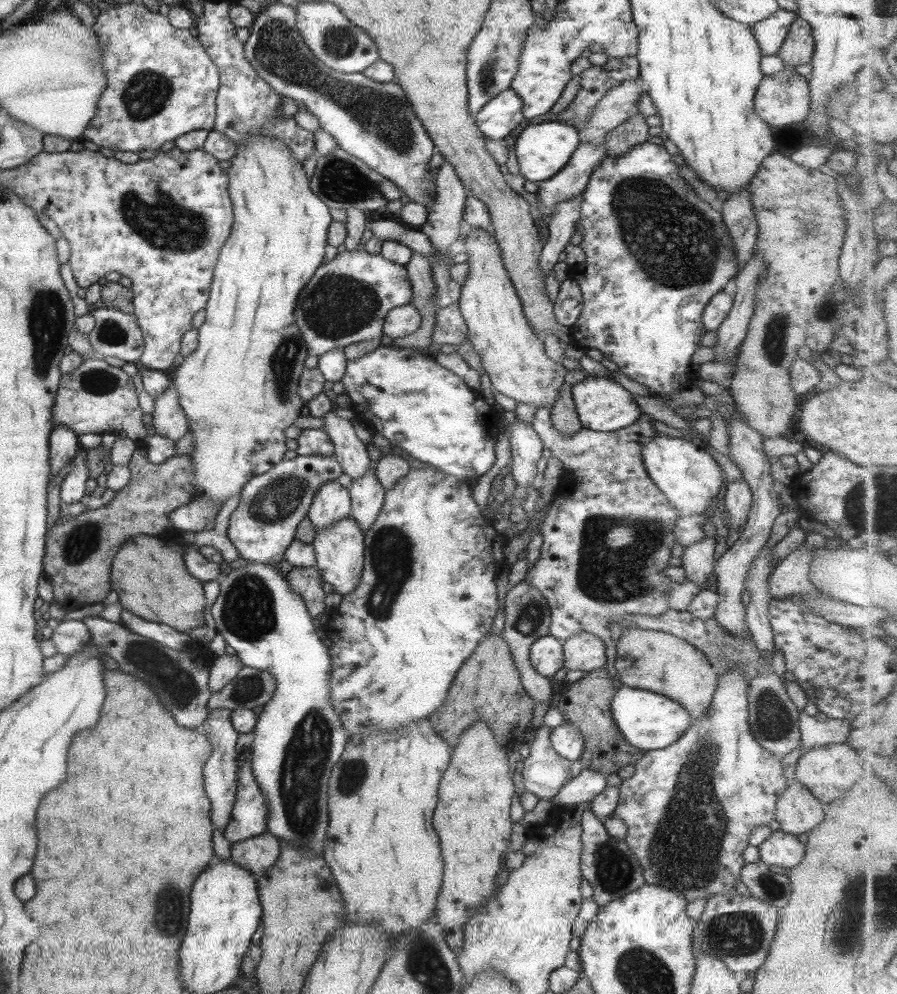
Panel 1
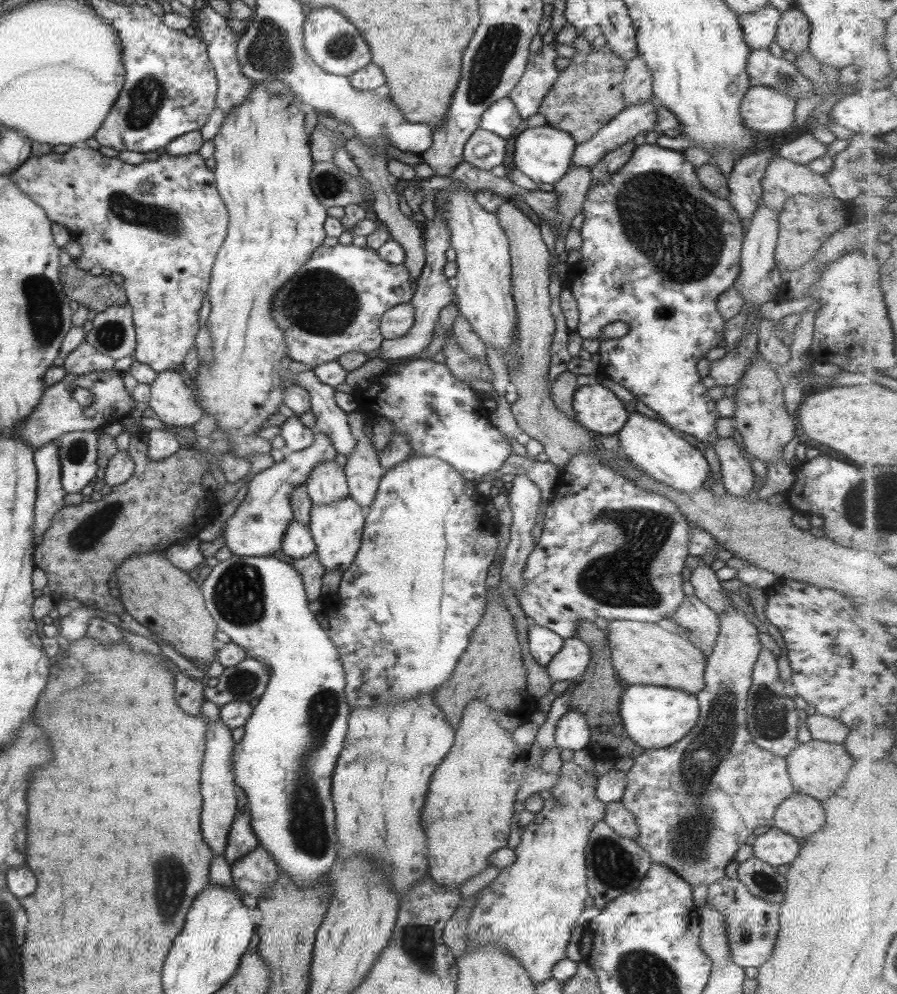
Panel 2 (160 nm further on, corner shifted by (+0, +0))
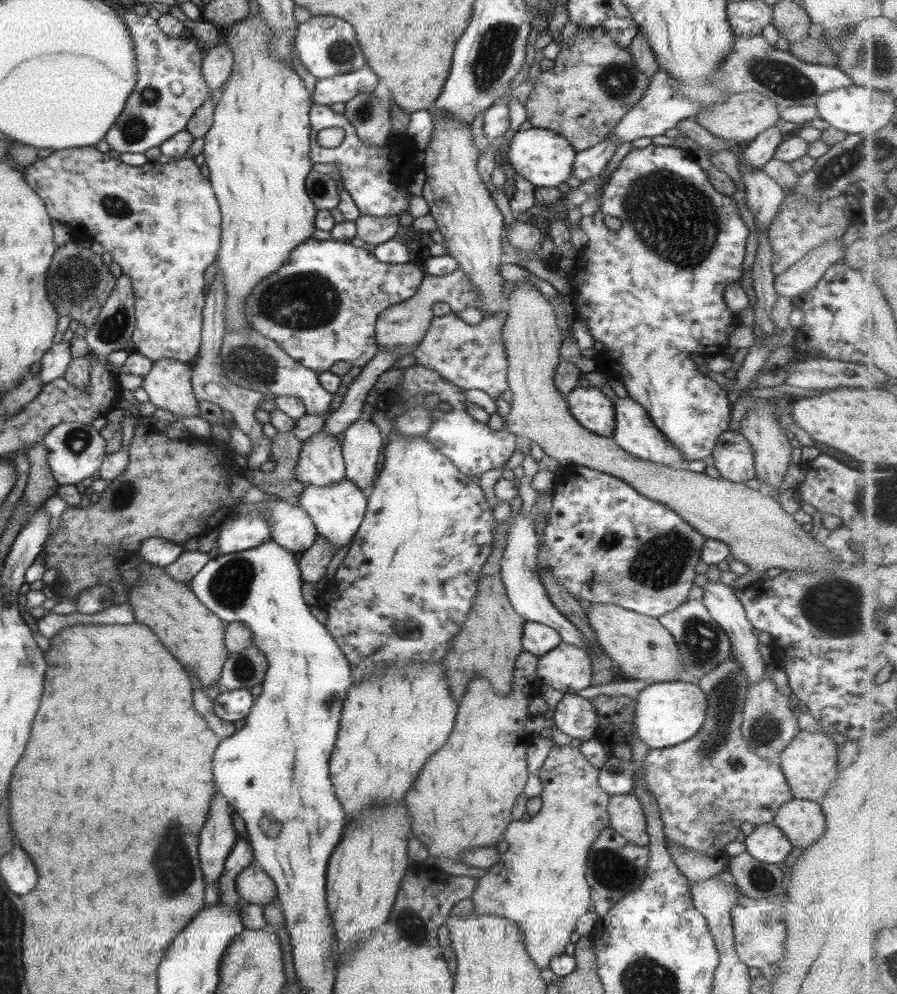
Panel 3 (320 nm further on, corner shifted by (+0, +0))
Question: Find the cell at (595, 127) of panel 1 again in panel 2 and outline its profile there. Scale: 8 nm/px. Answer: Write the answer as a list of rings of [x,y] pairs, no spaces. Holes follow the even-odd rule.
[[[639,55],[626,62],[620,87],[623,93],[624,108],[629,105],[645,103],[644,100],[652,96],[651,73]]]

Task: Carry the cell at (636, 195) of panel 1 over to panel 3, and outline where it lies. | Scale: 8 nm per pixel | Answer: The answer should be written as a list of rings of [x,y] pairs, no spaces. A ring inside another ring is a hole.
[[[650,145],[641,149],[631,149],[620,161],[618,167],[608,177],[607,182],[602,187],[600,194],[599,208],[591,216],[582,216],[578,221],[578,228],[581,228],[587,235],[587,245],[579,250],[576,257],[574,271],[584,272],[584,278],[580,280],[578,286],[573,286],[572,305],[575,308],[576,320],[585,322],[587,332],[594,341],[601,342],[603,349],[598,350],[594,360],[591,362],[596,371],[607,378],[615,378],[623,382],[628,397],[640,404],[647,413],[653,426],[666,438],[673,448],[676,448],[682,456],[682,460],[691,461],[710,459],[716,438],[722,432],[728,430],[730,421],[731,403],[727,401],[727,388],[721,388],[717,382],[695,370],[696,364],[691,360],[691,354],[696,355],[717,355],[722,353],[728,346],[729,335],[739,325],[739,321],[723,298],[723,289],[727,284],[738,281],[742,276],[741,262],[745,254],[745,240],[749,236],[747,226],[739,217],[739,210],[731,196],[723,196],[715,191],[709,181],[707,181],[706,171],[704,171],[694,160],[692,150],[678,149],[672,146]],[[615,216],[622,224],[617,231],[607,229],[603,224],[603,217]]]

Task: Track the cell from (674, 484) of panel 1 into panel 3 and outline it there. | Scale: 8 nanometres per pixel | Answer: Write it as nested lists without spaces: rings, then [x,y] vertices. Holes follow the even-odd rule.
[[[617,397],[612,402],[614,412],[614,431],[611,436],[613,442],[631,454],[631,456],[645,460],[645,462],[653,462],[653,464],[661,464],[665,467],[678,468],[683,470],[687,466],[687,462],[682,460],[680,452],[672,447],[666,441],[666,438],[653,426],[651,420],[644,411],[644,408],[637,404],[629,397]]]

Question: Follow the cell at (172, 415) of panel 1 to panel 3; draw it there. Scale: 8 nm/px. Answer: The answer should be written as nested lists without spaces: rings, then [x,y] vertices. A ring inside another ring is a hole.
[[[160,358],[152,361],[140,387],[156,408],[169,410],[176,418],[199,417],[198,403],[190,383],[191,375],[189,363]]]

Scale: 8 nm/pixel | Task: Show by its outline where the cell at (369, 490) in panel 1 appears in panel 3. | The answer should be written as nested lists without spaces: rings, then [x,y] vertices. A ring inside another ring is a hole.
[[[358,418],[343,431],[340,447],[344,476],[358,486],[359,490],[374,483],[381,446],[383,440],[379,429],[370,419]]]

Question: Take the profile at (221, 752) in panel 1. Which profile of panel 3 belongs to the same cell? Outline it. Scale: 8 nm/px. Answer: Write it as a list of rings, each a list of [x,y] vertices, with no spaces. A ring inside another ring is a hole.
[[[215,792],[199,833],[198,865],[206,885],[218,882],[225,859],[237,839],[237,833],[231,825],[232,812],[220,793]]]

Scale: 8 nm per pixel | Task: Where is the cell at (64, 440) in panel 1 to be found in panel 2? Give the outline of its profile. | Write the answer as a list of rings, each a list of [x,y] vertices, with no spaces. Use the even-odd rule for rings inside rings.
[[[54,441],[41,445],[33,451],[33,465],[37,474],[37,496],[33,504],[32,544],[37,546],[51,525],[53,515],[64,505],[64,495],[60,484],[61,467],[59,467],[58,448]]]

